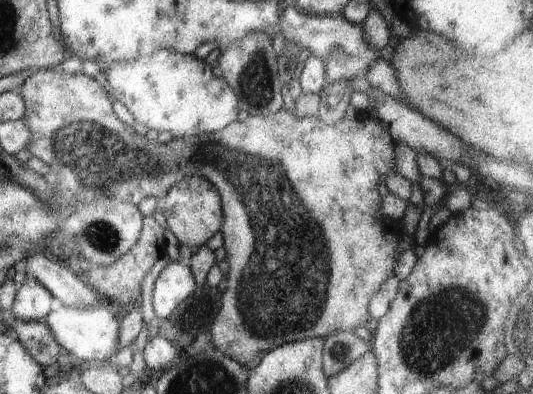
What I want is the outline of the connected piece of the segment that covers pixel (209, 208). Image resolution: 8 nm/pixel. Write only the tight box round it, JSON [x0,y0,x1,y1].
[162,176,222,249]

